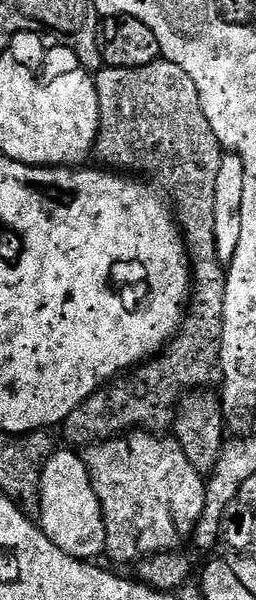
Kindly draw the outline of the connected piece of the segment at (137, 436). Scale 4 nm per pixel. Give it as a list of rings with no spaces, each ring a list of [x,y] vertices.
[[[137,429],[102,443],[93,443],[86,451],[86,462],[94,493],[100,502],[106,525],[107,558],[116,563],[135,564],[149,555],[175,552],[184,542],[193,538],[196,526],[204,508],[204,488],[206,479],[190,460],[176,440],[161,437],[147,429]]]

